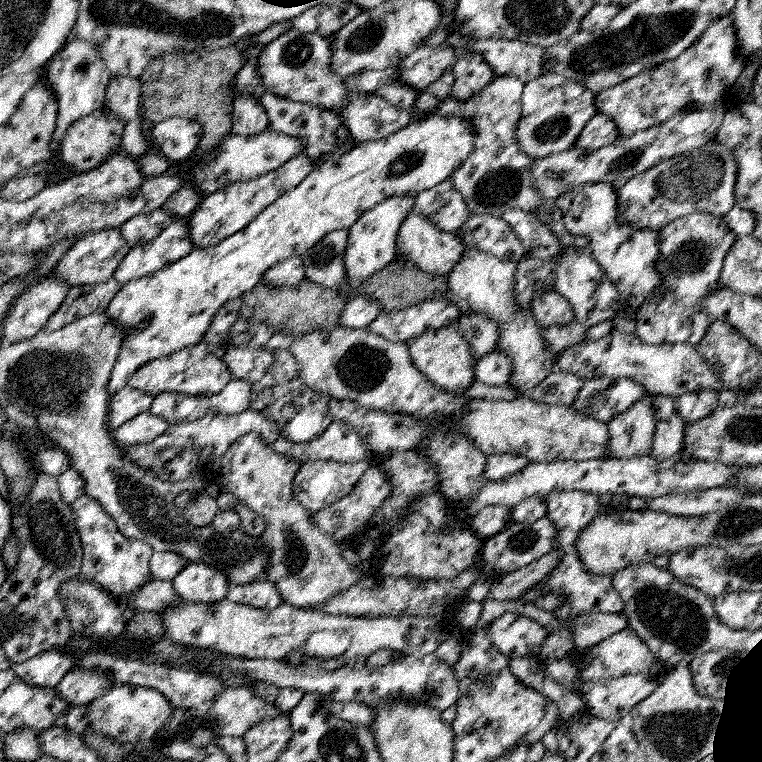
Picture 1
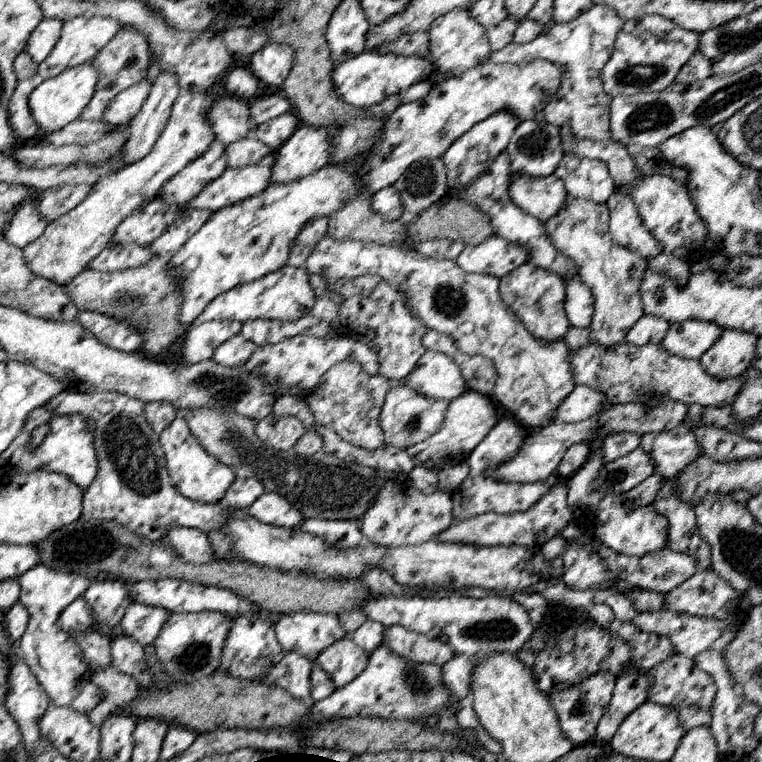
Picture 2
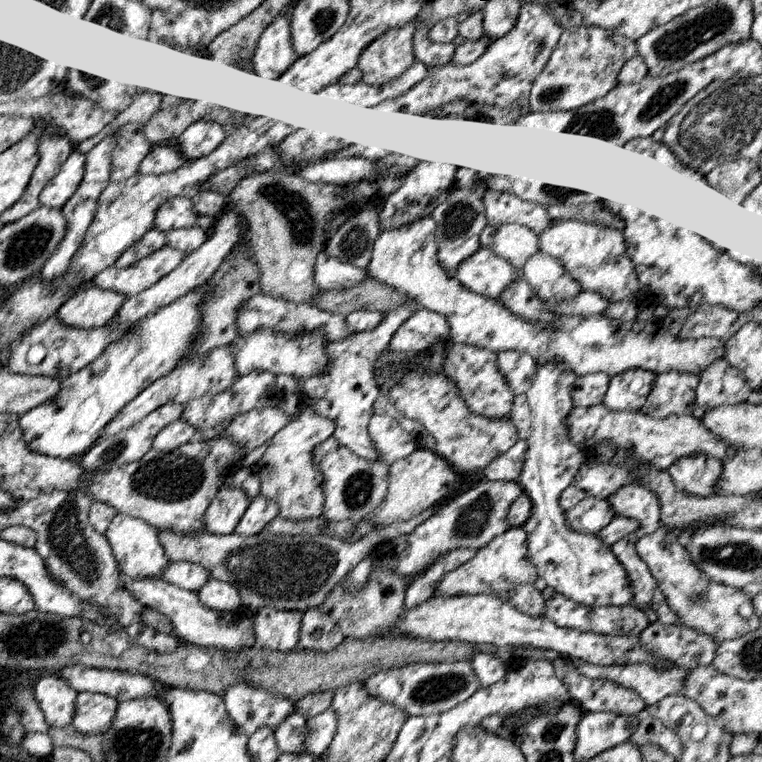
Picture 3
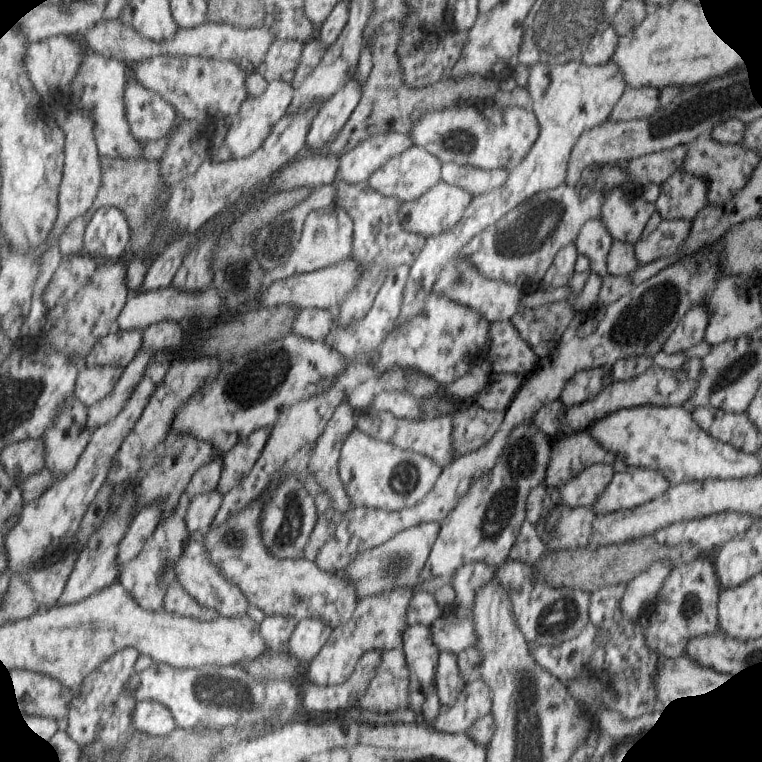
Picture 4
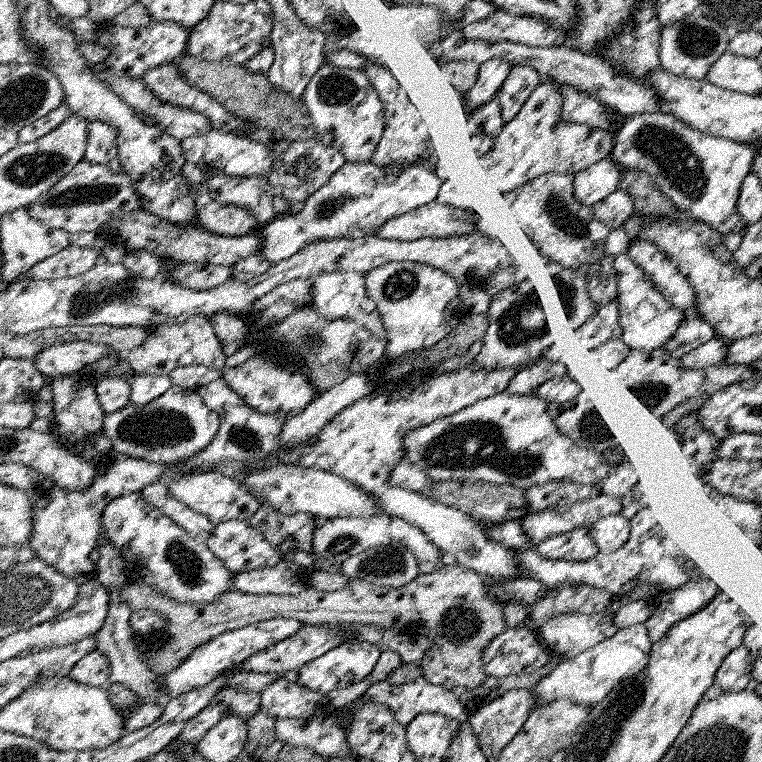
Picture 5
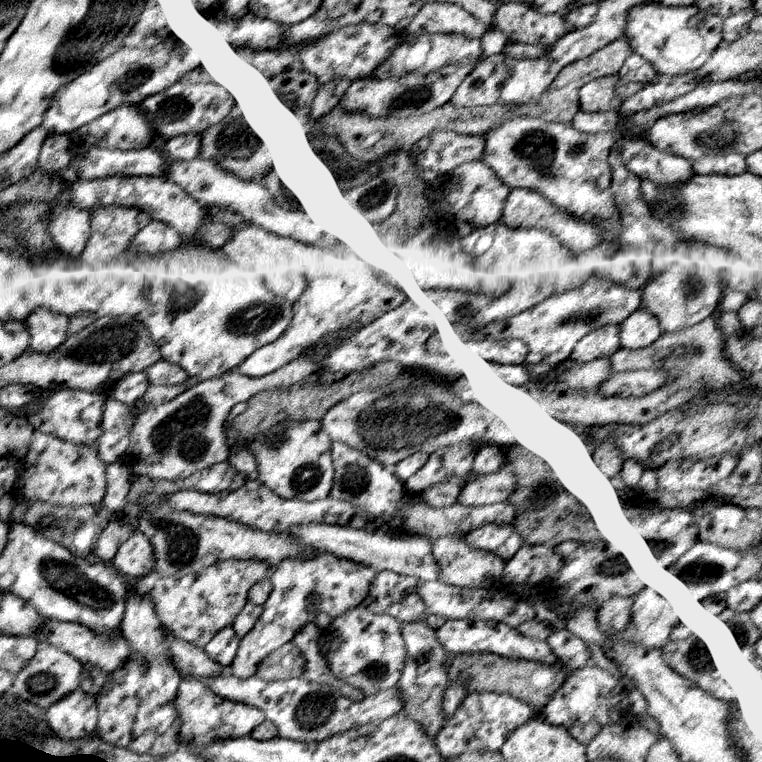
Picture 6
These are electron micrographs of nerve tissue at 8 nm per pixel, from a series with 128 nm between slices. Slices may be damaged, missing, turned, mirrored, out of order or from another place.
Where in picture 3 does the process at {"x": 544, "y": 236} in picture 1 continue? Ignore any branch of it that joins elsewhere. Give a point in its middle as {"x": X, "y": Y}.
{"x": 500, "y": 208}

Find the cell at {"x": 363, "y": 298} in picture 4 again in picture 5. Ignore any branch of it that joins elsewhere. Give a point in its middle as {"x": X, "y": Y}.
{"x": 283, "y": 531}

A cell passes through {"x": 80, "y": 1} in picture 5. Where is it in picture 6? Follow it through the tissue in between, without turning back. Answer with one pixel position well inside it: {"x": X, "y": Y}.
{"x": 661, "y": 760}

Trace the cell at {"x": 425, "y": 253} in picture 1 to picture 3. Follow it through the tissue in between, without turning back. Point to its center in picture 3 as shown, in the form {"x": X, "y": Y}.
{"x": 485, "y": 274}

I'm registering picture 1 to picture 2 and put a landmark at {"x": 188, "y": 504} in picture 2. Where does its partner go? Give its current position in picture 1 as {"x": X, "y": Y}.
{"x": 104, "y": 577}

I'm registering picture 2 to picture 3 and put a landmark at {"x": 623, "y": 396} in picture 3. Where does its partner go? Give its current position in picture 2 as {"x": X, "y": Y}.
{"x": 682, "y": 340}

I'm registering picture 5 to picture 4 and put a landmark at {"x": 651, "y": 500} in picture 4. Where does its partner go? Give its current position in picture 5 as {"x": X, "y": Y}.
{"x": 201, "y": 135}

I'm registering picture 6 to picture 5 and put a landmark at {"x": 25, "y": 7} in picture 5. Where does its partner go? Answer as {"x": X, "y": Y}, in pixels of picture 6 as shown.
{"x": 700, "y": 746}

